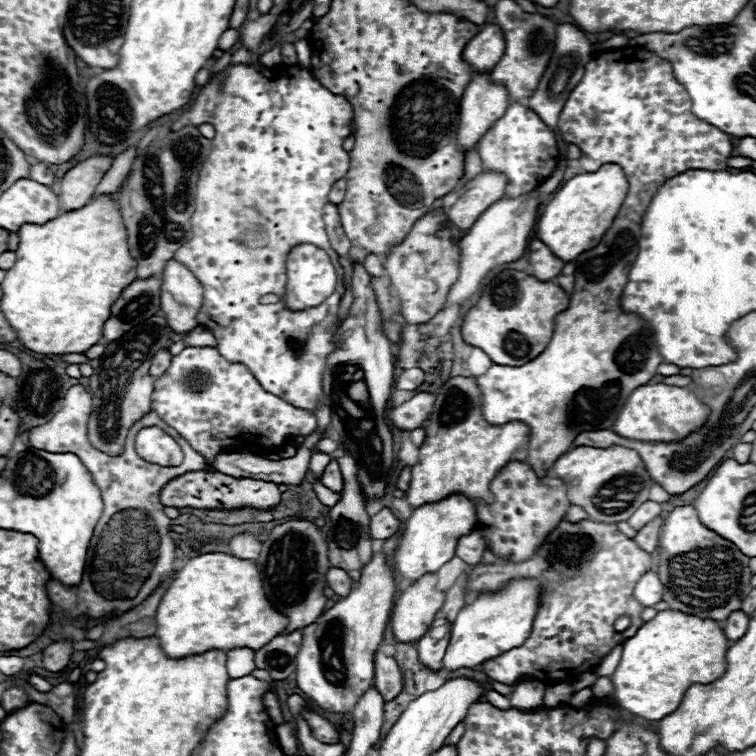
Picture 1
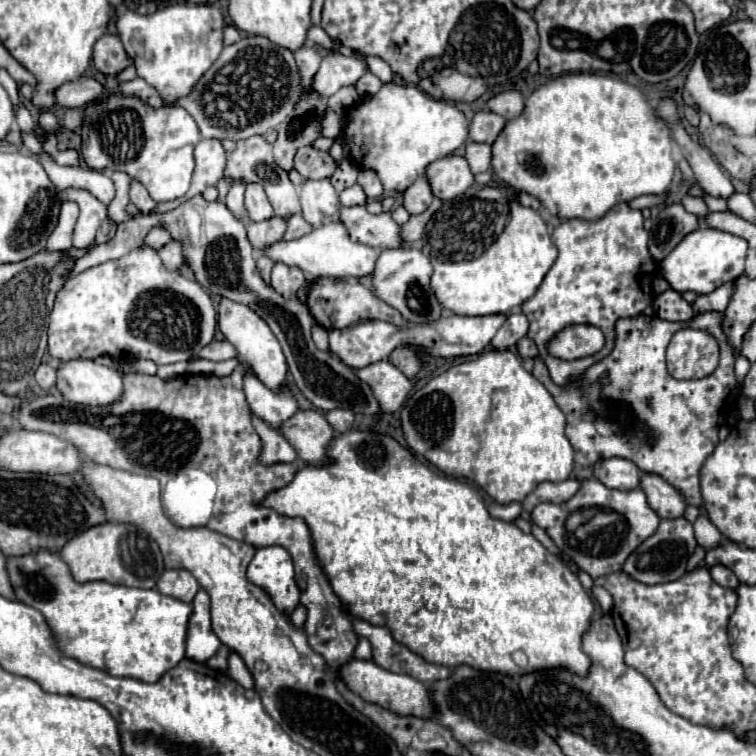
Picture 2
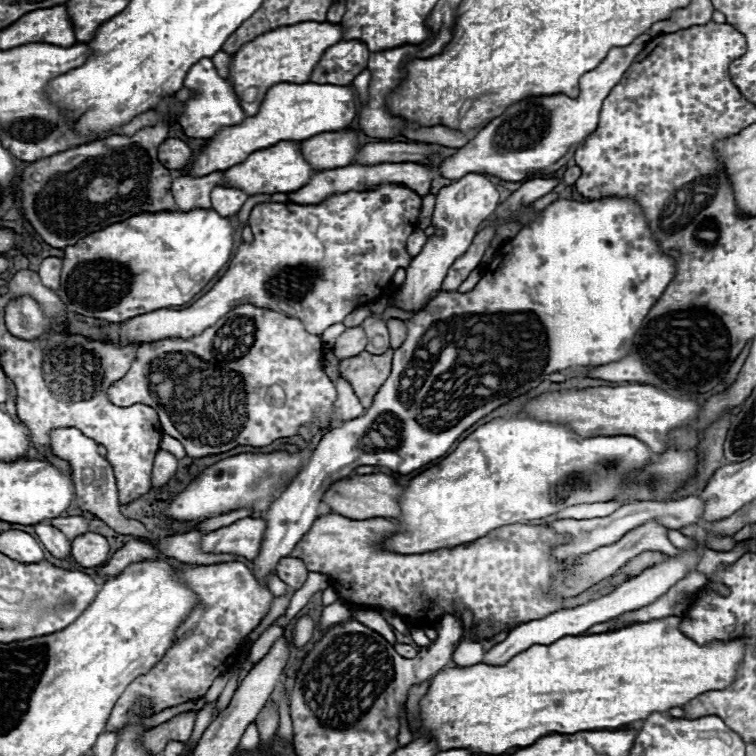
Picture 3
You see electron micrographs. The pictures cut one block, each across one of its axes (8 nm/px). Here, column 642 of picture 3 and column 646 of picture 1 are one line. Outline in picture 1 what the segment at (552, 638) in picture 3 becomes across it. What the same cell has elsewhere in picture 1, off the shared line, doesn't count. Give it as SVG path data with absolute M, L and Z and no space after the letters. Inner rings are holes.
M648 570L640 580L638 584L634 586L634 596L636 600L646 608L646 606L654 606L656 602L662 600L662 592L664 592L664 586L658 578L658 572L656 570Z

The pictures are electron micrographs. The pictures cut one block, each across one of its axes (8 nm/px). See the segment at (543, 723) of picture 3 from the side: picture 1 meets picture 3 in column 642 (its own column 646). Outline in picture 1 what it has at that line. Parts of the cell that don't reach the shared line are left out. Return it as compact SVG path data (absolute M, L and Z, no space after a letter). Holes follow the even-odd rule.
M678 610L658 612L650 622L644 622L632 638L628 638L622 644L620 664L610 678L614 684L614 700L622 708L626 708L628 712L636 716L642 716L644 720L662 720L664 716L672 714L680 706L684 692L692 684L708 684L726 672L728 646L730 642L720 622L716 620L702 620L698 616L686 616L684 612L678 612Z

